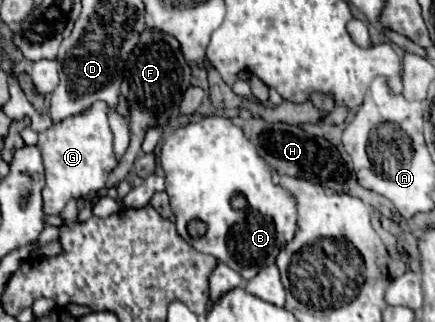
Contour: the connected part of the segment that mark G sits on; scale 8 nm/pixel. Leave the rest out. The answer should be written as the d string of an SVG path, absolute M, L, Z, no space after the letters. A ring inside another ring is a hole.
M96 101L88 113L68 117L60 123L54 123L50 129L40 133L40 153L46 171L44 185L44 211L48 215L58 215L68 199L86 197L100 191L106 185L110 171L116 167L112 131L108 127L108 105Z

